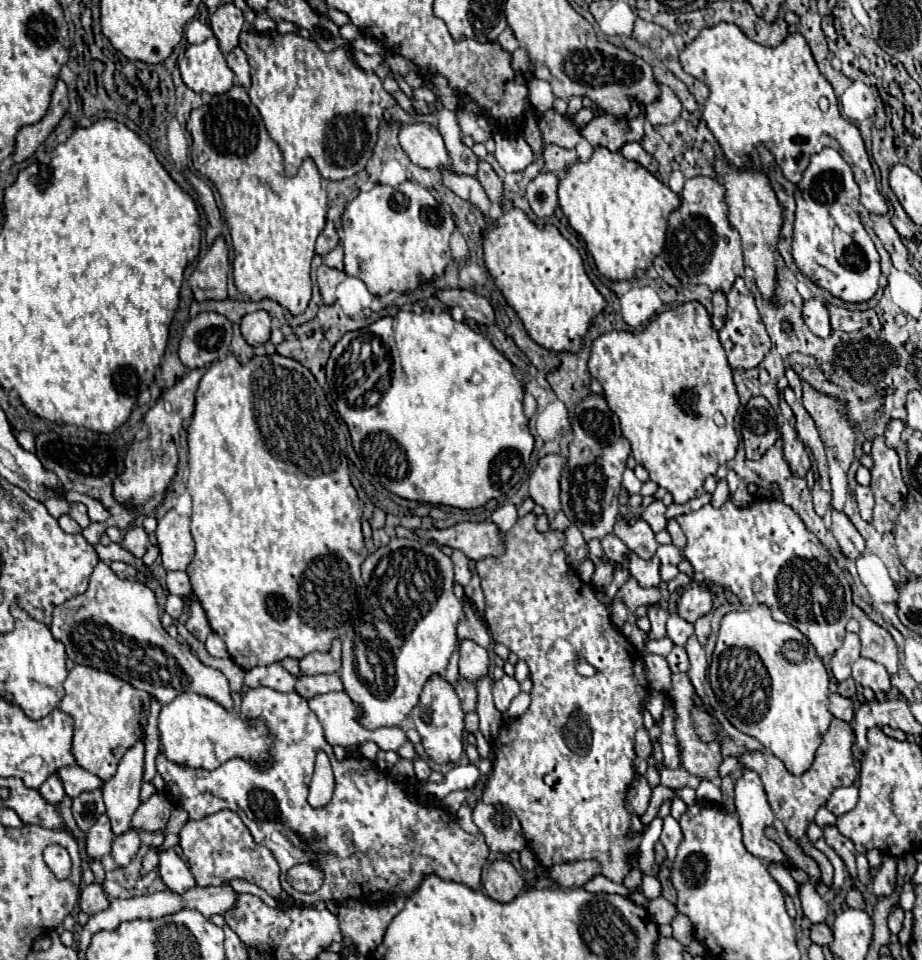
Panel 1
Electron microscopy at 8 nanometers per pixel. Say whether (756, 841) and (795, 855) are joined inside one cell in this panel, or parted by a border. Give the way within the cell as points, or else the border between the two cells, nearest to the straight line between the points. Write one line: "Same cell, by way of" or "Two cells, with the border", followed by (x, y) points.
Two cells, with the border (773, 825), (765, 830), (765, 834), (769, 840), (776, 842), (781, 847), (783, 854), (787, 857), (788, 865)

